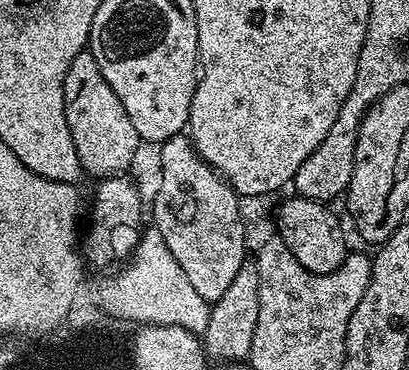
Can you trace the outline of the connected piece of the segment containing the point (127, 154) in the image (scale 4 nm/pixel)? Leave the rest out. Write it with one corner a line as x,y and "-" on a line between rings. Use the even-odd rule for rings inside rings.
89,51
78,53
76,59
72,59
72,67
68,67
68,75
64,75
64,103
68,131
83,170
95,179
125,174
140,148
136,127
132,127
124,103
116,99
116,91
108,87
108,79
104,79

